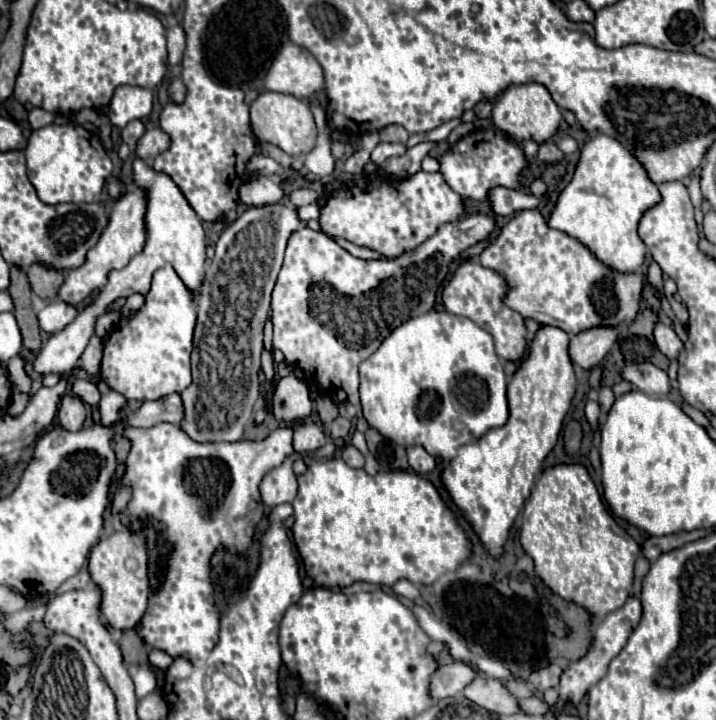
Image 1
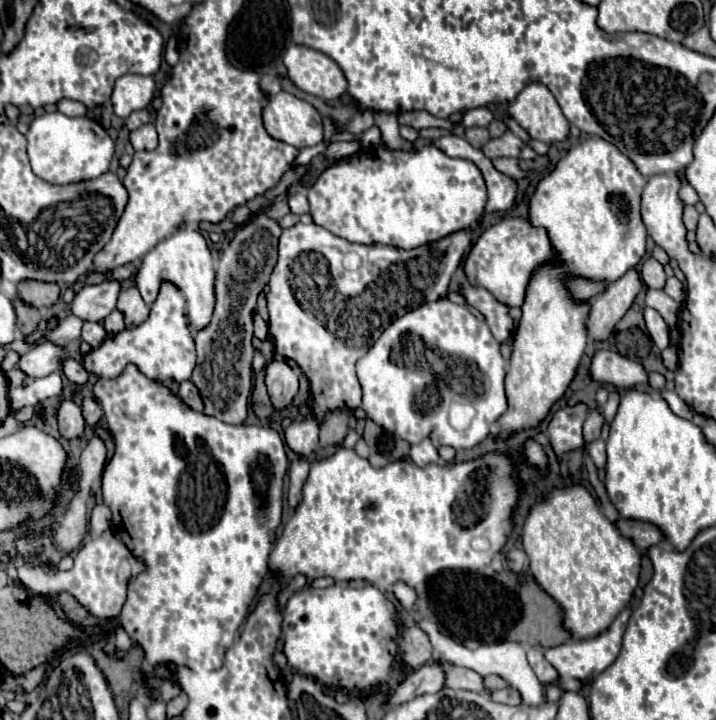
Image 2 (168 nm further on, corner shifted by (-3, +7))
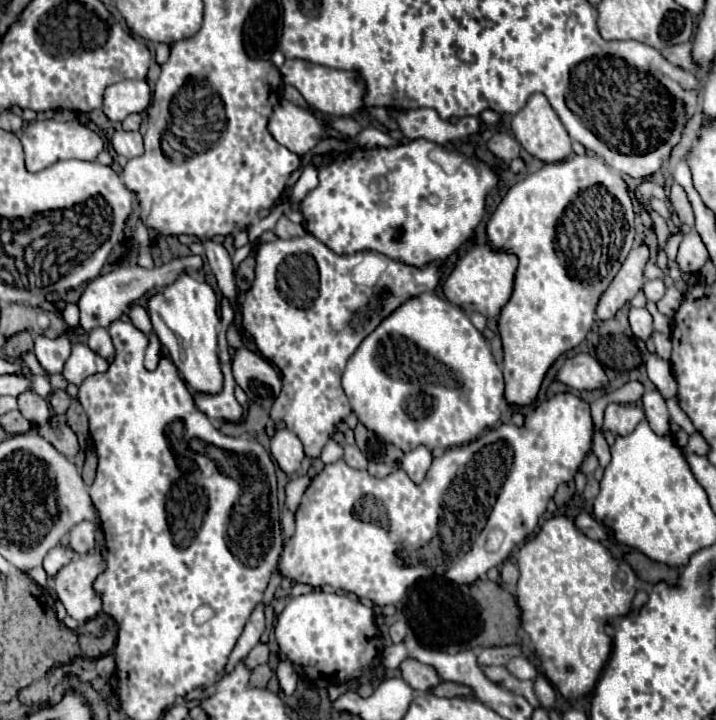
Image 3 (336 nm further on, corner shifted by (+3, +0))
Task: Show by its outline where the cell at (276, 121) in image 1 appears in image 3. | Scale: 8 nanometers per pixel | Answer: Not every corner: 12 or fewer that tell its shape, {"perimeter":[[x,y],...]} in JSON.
{"perimeter":[[285,99],[273,107],[269,133],[297,155],[323,137],[309,111]]}

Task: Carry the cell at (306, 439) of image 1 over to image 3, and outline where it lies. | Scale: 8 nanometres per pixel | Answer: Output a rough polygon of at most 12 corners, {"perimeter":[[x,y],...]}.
{"perimeter":[[289,429],[271,439],[271,453],[287,475],[301,469],[301,439]]}

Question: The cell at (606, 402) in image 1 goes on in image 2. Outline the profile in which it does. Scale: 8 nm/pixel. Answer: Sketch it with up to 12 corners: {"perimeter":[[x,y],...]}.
{"perimeter":[[609,392],[609,400],[603,406],[603,416],[607,424],[617,414],[619,394]]}

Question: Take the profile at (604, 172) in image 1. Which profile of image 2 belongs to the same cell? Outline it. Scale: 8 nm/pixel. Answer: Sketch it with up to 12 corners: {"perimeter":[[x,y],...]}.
{"perimeter":[[599,136],[529,200],[555,256],[513,334],[501,438],[565,394],[589,302],[645,254],[647,178]]}

